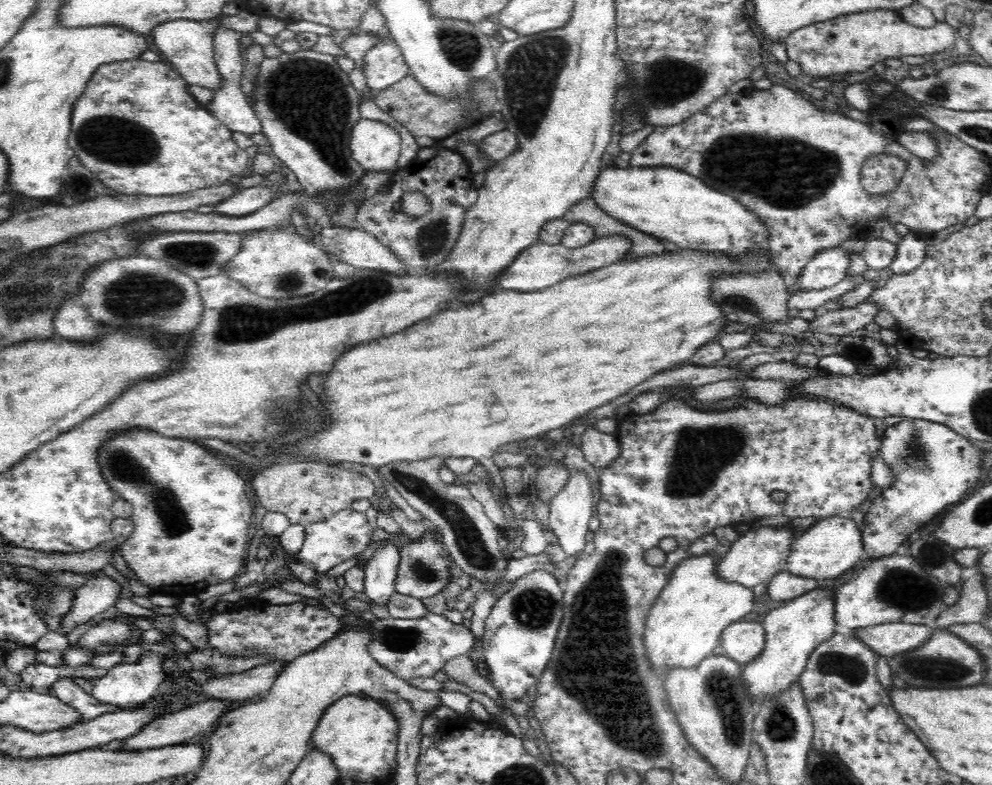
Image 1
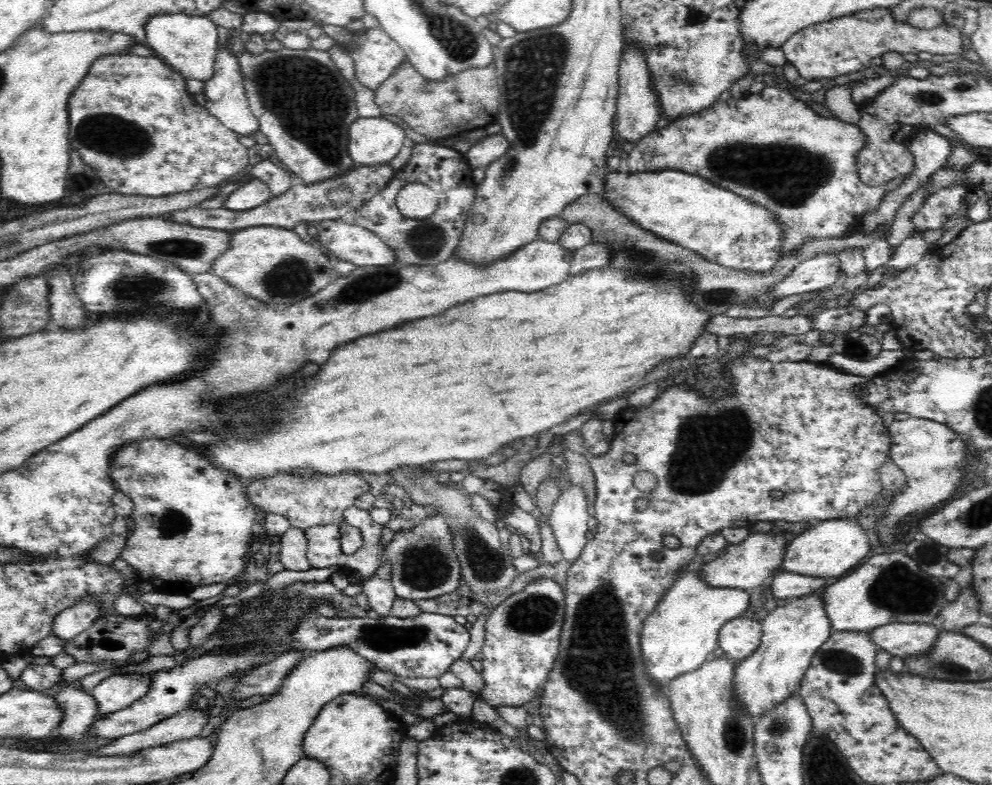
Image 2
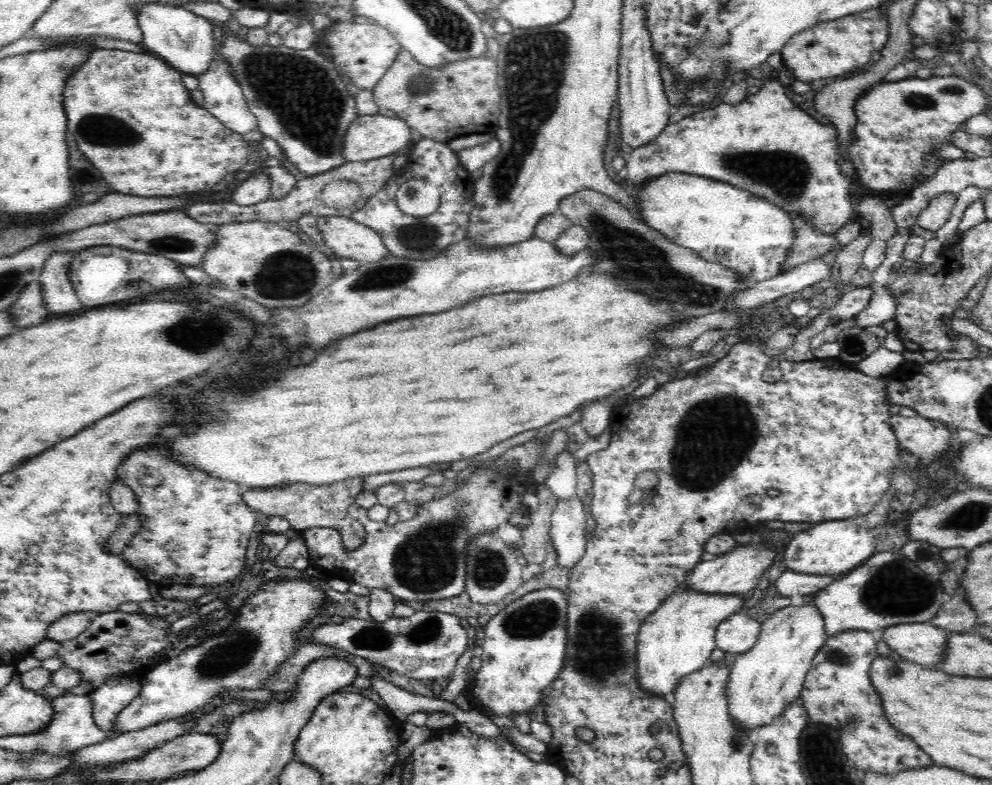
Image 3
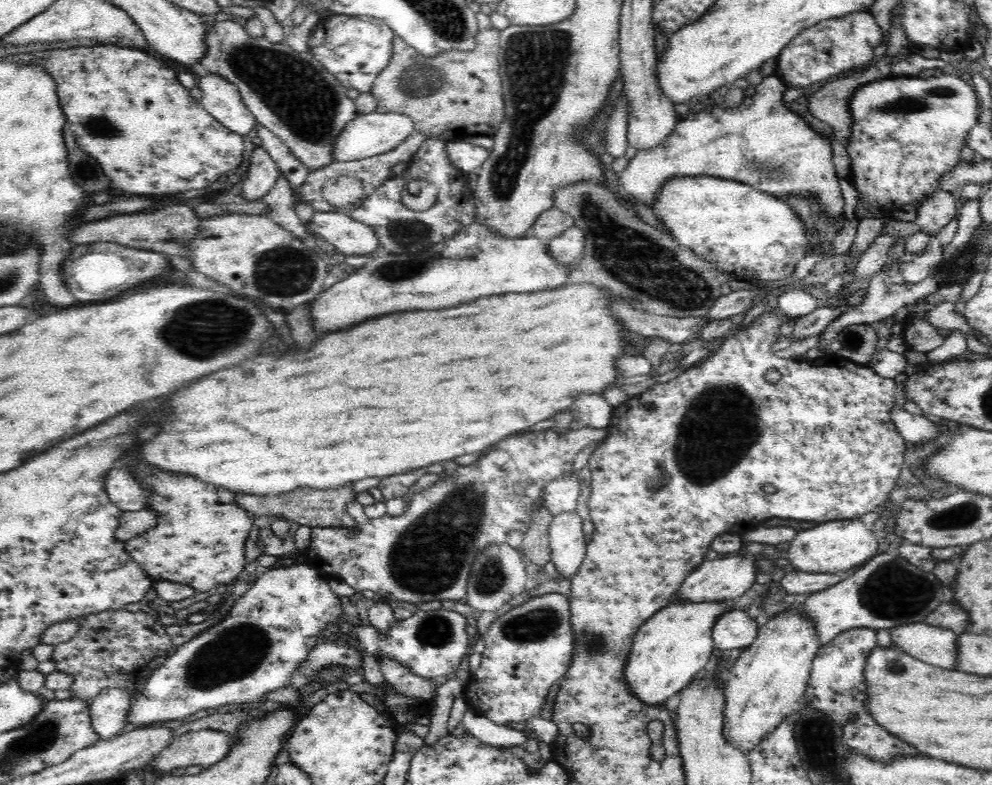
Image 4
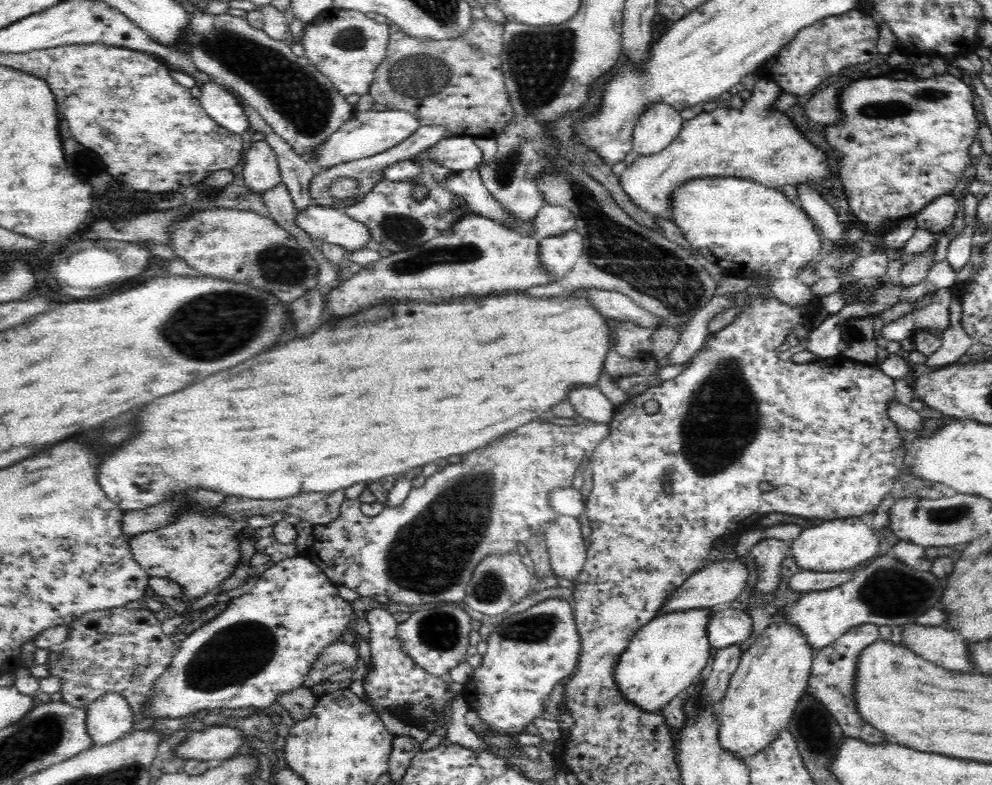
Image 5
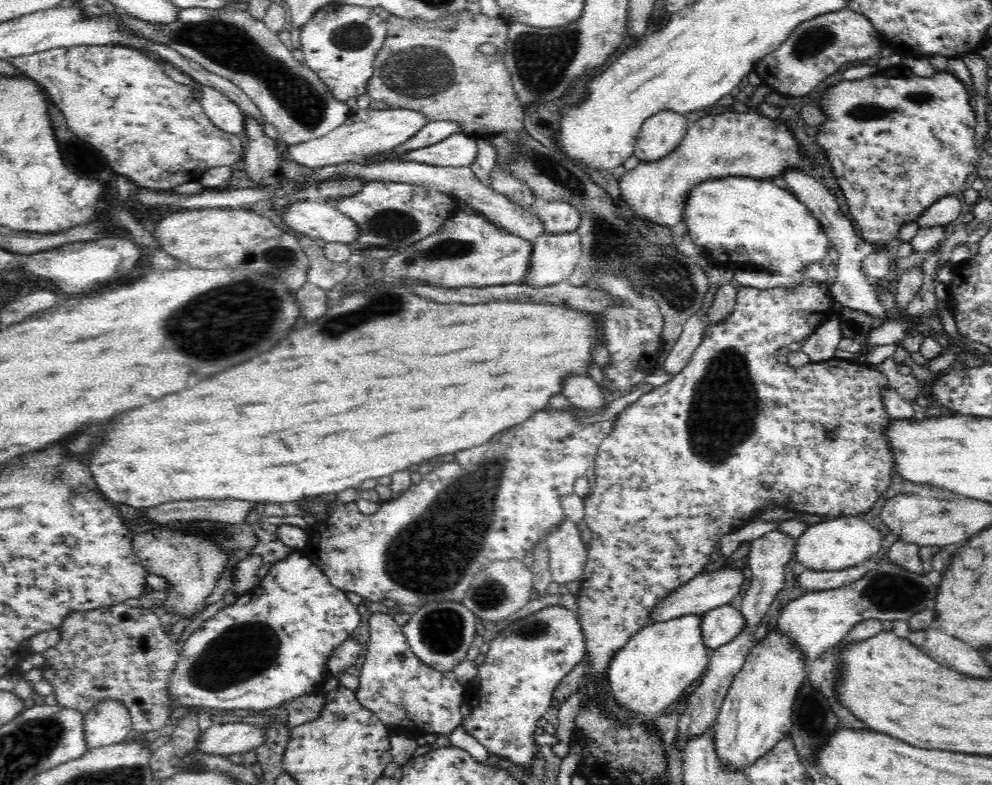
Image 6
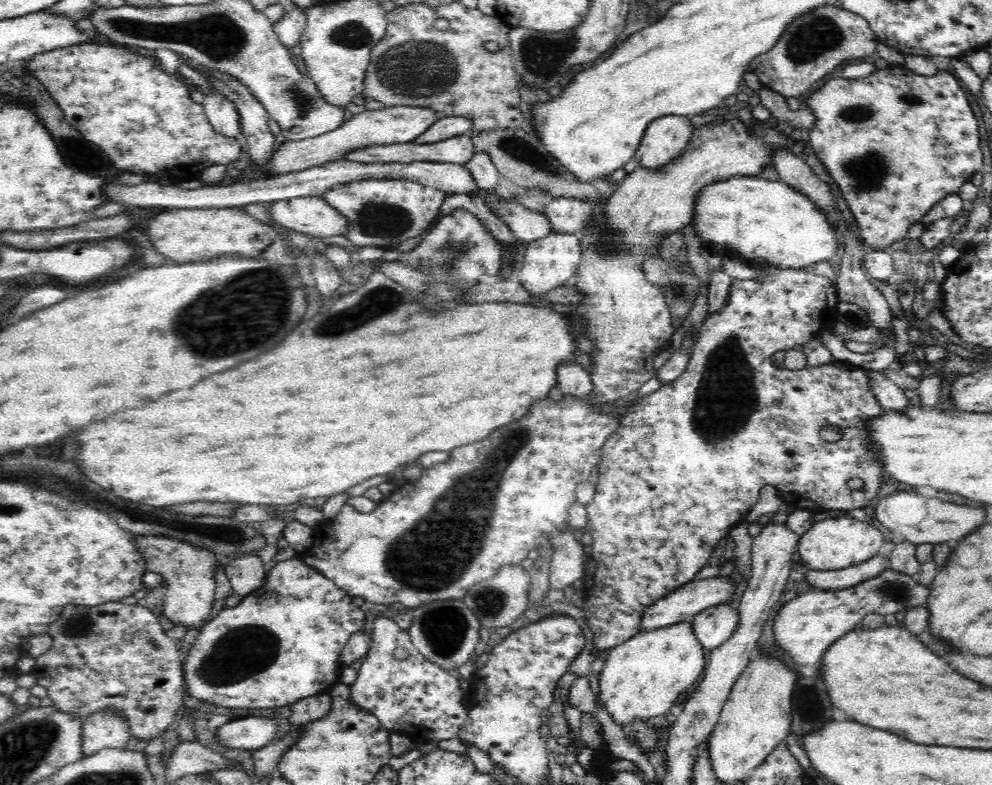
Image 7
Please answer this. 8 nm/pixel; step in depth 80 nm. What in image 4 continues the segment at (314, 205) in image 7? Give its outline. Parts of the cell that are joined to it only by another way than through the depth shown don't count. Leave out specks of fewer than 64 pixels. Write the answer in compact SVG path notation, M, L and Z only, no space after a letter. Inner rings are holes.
M315 211L307 224L309 234L320 236L334 246L338 253L348 255L374 256L380 246L378 235L374 229L363 222L354 220L348 213L342 211Z

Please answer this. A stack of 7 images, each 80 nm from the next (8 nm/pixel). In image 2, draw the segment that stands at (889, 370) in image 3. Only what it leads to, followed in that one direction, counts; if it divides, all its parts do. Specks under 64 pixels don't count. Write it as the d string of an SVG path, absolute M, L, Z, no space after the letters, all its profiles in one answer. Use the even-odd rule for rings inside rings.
M882 350L878 356L871 359L861 358L858 355L837 353L830 356L826 364L832 365L839 372L872 378L890 370L892 366L903 360L904 356L901 351Z

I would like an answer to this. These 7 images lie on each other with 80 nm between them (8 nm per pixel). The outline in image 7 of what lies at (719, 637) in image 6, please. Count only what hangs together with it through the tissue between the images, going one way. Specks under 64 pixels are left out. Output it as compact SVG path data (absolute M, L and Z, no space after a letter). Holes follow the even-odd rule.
M726 603L710 606L689 620L698 642L706 650L718 648L738 627L739 612Z

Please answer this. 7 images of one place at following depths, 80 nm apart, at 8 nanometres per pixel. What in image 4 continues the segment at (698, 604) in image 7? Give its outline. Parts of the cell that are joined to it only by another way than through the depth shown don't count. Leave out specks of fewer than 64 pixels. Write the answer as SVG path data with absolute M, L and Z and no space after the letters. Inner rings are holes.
M739 551L738 556L728 556L714 560L705 559L696 570L693 570L674 594L677 602L723 602L742 596L756 580L754 561L756 556Z

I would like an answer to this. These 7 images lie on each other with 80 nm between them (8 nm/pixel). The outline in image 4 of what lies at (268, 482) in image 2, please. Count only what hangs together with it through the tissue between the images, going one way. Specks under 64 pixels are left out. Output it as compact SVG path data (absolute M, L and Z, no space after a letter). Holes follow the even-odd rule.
M351 484L340 486L334 489L316 490L308 486L302 486L286 492L286 494L278 494L278 496L258 496L257 494L238 494L235 496L235 505L240 508L253 512L256 515L277 516L292 520L296 524L304 527L348 527L355 529L356 521L347 511L347 504L355 500L356 494L353 493Z

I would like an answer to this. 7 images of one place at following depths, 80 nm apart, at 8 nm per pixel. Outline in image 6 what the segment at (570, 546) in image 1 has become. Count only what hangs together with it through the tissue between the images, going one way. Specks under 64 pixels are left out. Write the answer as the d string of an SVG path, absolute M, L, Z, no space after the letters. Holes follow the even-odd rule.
M564 519L543 540L549 549L549 569L554 582L580 580L587 561L588 545L580 539L577 523Z

